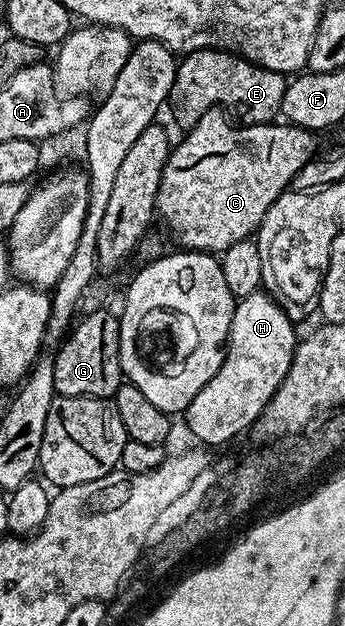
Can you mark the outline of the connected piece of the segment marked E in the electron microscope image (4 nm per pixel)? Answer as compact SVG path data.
M201 48L198 52L181 57L176 70L176 82L170 91L168 112L170 108L182 130L196 126L209 108L216 107L225 110L243 125L269 124L281 113L287 83L283 73L261 68L242 56L216 48Z

